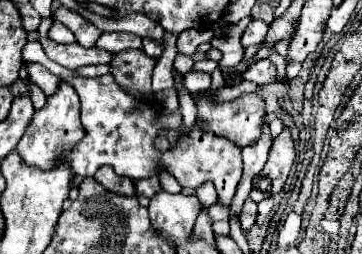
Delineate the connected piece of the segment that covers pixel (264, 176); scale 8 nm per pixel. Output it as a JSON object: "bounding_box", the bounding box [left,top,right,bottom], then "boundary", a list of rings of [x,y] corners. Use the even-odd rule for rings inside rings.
{"bounding_box":[250,129,296,203],"boundary":[[[284,129],[282,135],[274,141],[274,145],[270,149],[270,157],[268,157],[264,169],[260,171],[256,183],[252,185],[250,199],[260,203],[260,201],[280,193],[288,179],[288,173],[292,169],[294,157],[296,157],[296,153],[294,153],[290,129]]]}

